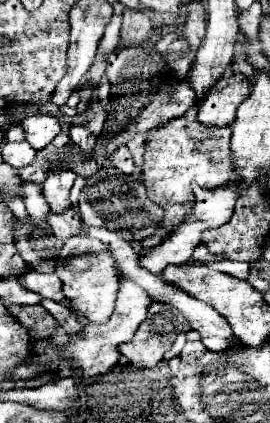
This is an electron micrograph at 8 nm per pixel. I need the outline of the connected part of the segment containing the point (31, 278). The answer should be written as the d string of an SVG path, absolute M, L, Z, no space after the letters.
M30 269L28 273L20 275L18 281L20 281L20 285L24 285L28 291L40 293L40 295L46 297L46 299L52 299L52 301L58 301L58 303L70 307L68 301L64 301L62 281L58 279L56 273L40 273L40 271L36 271L36 269Z

